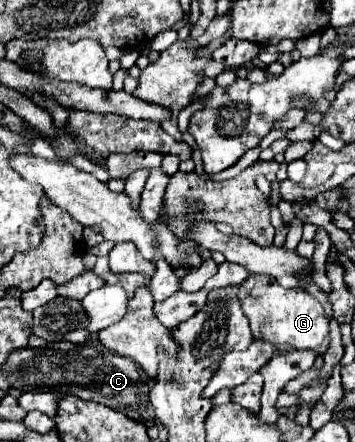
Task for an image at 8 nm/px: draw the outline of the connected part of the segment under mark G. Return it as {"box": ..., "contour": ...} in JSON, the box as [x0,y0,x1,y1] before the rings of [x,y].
{"box":[244,280,330,356],"contour":[[[254,280],[248,284],[254,290],[248,290],[244,296],[244,314],[250,320],[254,340],[264,340],[274,346],[286,344],[292,350],[312,350],[316,356],[326,354],[330,336],[328,336],[328,318],[324,314],[322,304],[312,298],[306,290],[300,288],[282,288],[278,282],[272,284],[256,284]]]}

